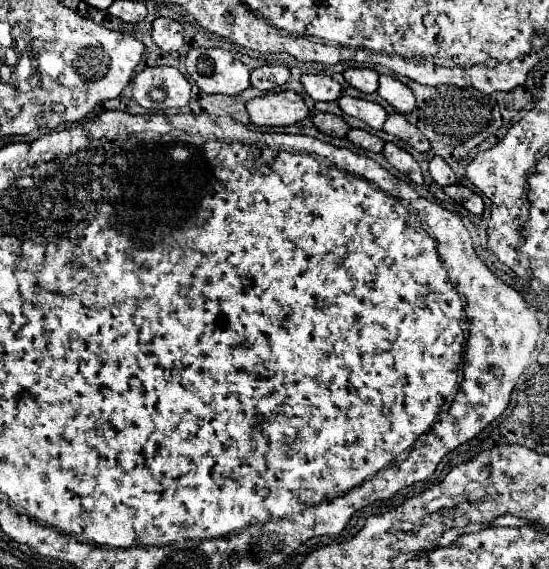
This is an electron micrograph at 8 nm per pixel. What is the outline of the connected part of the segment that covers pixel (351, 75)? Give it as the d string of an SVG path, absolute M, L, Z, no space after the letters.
M347 69L343 73L343 77L349 85L353 85L355 89L359 89L363 93L375 93L379 87L379 83L377 83L379 75L375 69Z

